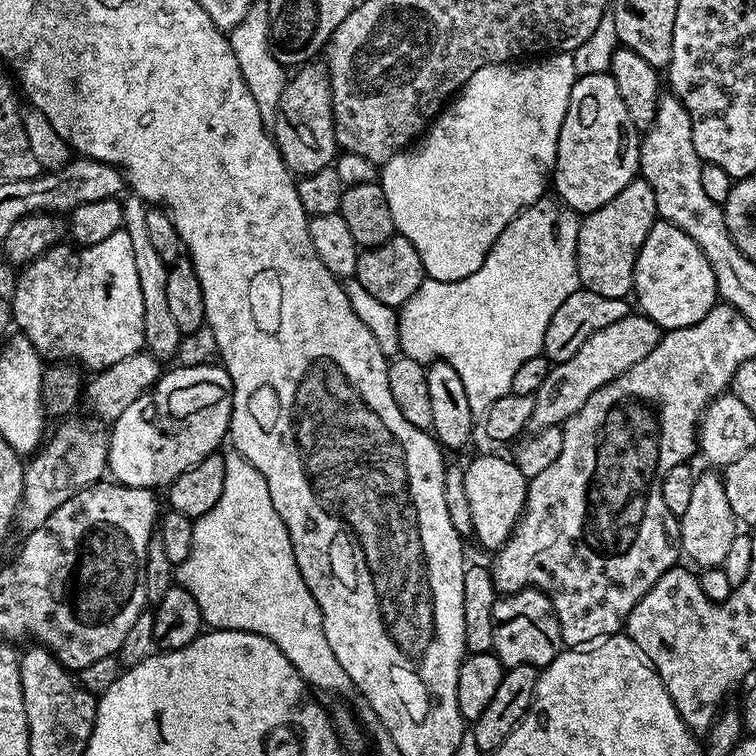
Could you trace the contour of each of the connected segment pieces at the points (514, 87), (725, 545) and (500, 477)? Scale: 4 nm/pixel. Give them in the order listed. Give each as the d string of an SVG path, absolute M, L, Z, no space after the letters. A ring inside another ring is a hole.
M553 52L543 58L533 59L531 62L509 62L482 66L482 70L478 70L478 74L474 74L464 83L463 88L456 93L451 103L432 121L419 142L413 143L410 150L400 152L382 165L378 183L386 194L386 202L390 202L390 214L394 214L397 233L407 238L414 246L414 250L418 250L418 258L422 258L422 266L431 279L450 282L474 274L474 270L478 270L478 266L482 266L482 262L494 246L498 234L502 234L506 230L508 223L523 208L530 207L535 200L541 199L545 195L544 187L549 187L550 184L550 177L556 162L556 143L560 137L562 122L566 118L570 90L574 86L576 78L574 58L571 52Z
M708 472L703 476L703 474L697 475L696 477L696 485L694 486L694 490L690 497L690 503L686 506L686 514L682 514L679 516L680 521L680 550L681 553L685 557L689 556L690 559L693 560L694 563L697 564L697 569L703 570L705 568L719 568L723 565L724 559L726 558L726 553L730 551L730 542L734 542L734 538L738 535L738 521L736 519L736 515L734 514L734 510L730 510L730 501L726 498L726 490L724 489L724 481L721 479L719 475L716 476L712 472Z
M476 456L464 468L466 498L470 502L470 518L474 518L472 536L484 548L499 550L512 536L528 497L529 477L518 470L515 459L504 456Z

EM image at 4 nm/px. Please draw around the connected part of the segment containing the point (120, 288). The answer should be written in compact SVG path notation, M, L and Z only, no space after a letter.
M124 231L110 234L110 238L102 238L102 242L85 244L80 247L68 242L55 244L49 252L43 252L34 262L23 265L16 278L16 293L10 302L10 316L19 331L40 353L41 357L52 362L75 362L81 369L92 368L93 373L103 372L105 368L114 366L114 362L122 362L122 358L130 358L135 352L144 348L144 327L142 326L142 289L138 287L138 269L134 267L134 246L130 243L130 234Z

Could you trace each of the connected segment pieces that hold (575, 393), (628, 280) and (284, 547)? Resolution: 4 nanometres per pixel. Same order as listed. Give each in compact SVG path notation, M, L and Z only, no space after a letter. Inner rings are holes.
M629 314L626 318L618 318L611 326L598 330L598 334L590 334L582 346L578 346L578 354L574 358L566 358L566 362L552 364L550 374L546 374L546 382L538 386L534 396L534 414L531 427L539 430L563 425L582 406L586 406L586 398L594 394L606 382L626 374L630 366L638 366L654 346L658 346L662 329L649 316L643 314Z
M643 178L630 181L606 206L587 213L581 219L576 243L576 265L583 291L602 294L602 298L625 299L633 291L632 279L642 242L646 242L646 234L650 234L657 219L654 190Z
M228 450L223 453L223 458L226 462L226 482L222 486L222 498L214 502L214 510L206 510L206 514L195 517L194 546L190 546L190 558L175 565L175 583L185 588L194 602L198 602L201 621L209 629L225 628L264 636L274 642L286 658L290 658L294 670L302 674L309 689L351 693L350 674L342 670L338 658L334 658L334 650L330 650L330 642L326 642L322 610L318 602L314 602L314 594L310 594L310 586L306 586L302 570L298 570L298 562L294 562L294 546L290 546L290 534L282 518L278 518L278 510L274 510L274 502L270 502L266 478L262 478L262 474L246 462L241 452Z

